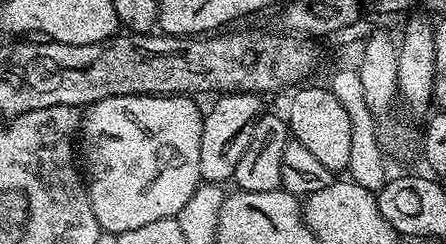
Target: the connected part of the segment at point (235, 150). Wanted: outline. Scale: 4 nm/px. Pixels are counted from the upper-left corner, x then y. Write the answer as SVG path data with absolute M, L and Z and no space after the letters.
M222 94L213 102L216 103L204 114L198 168L205 183L228 184L232 182L234 168L238 168L238 160L242 160L242 152L250 144L257 117L265 113L265 99L259 94Z

